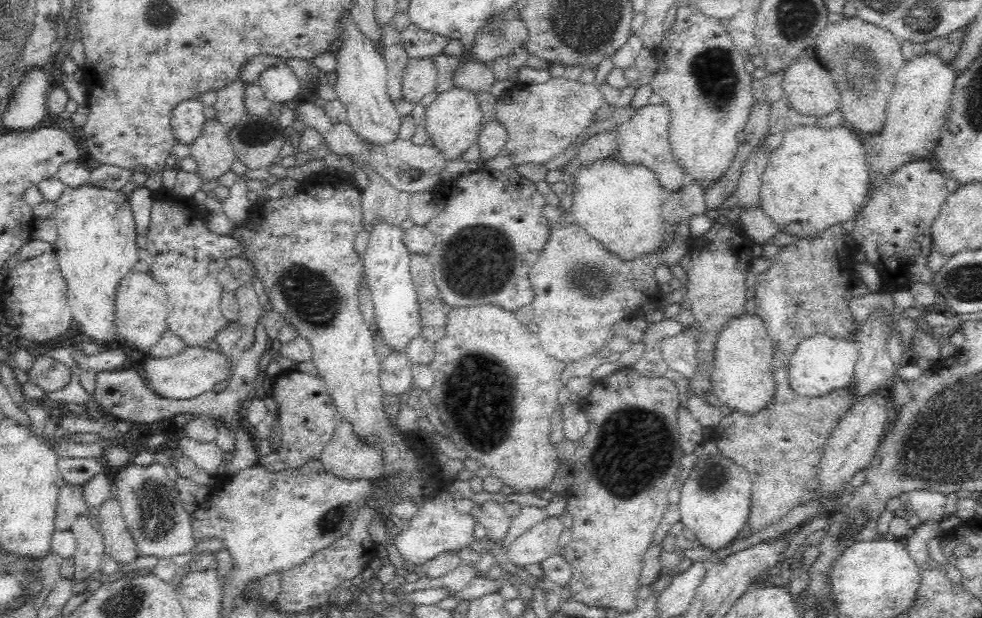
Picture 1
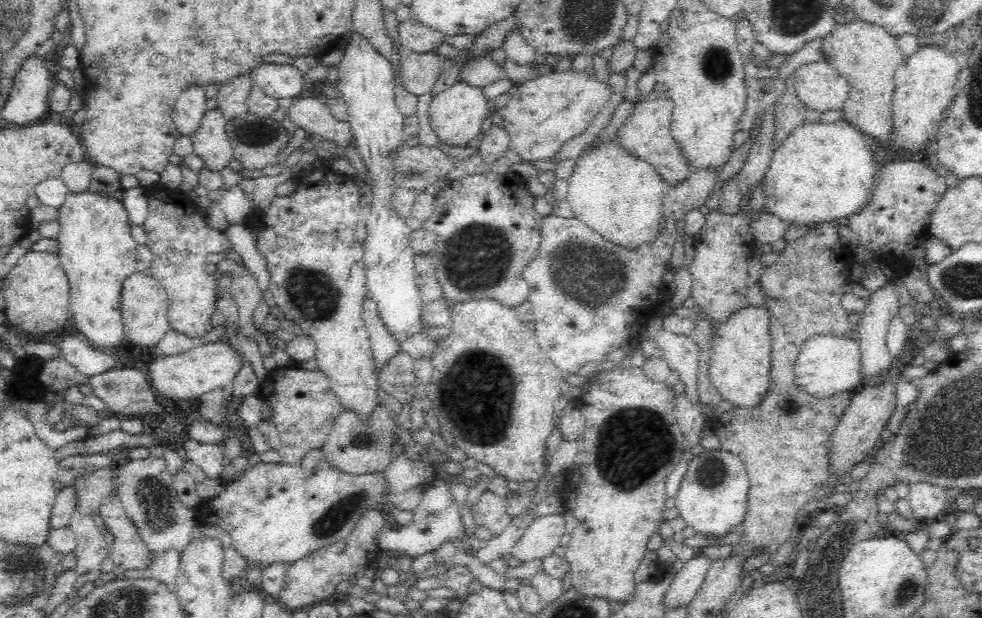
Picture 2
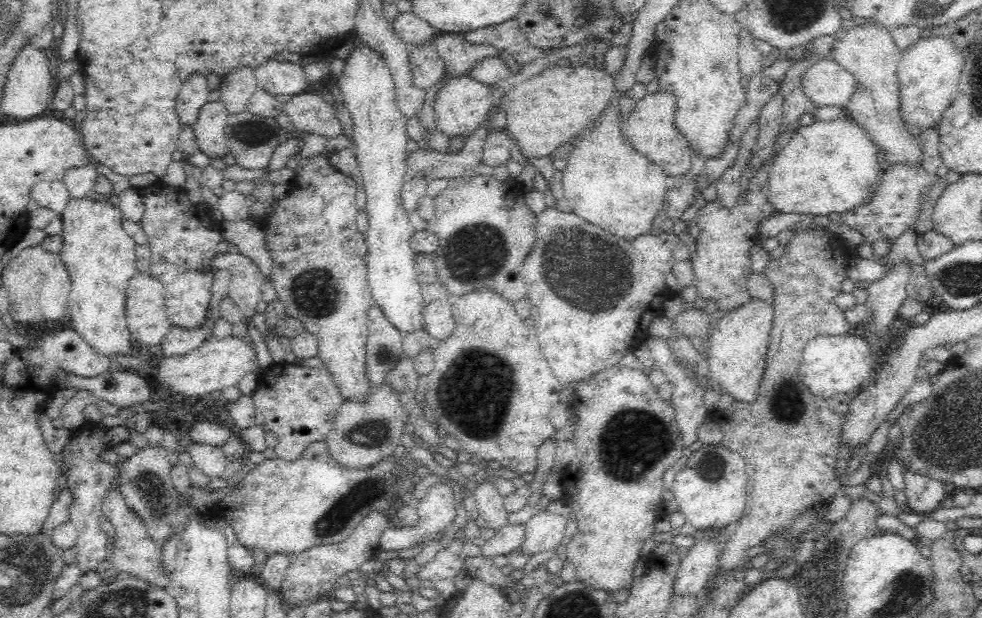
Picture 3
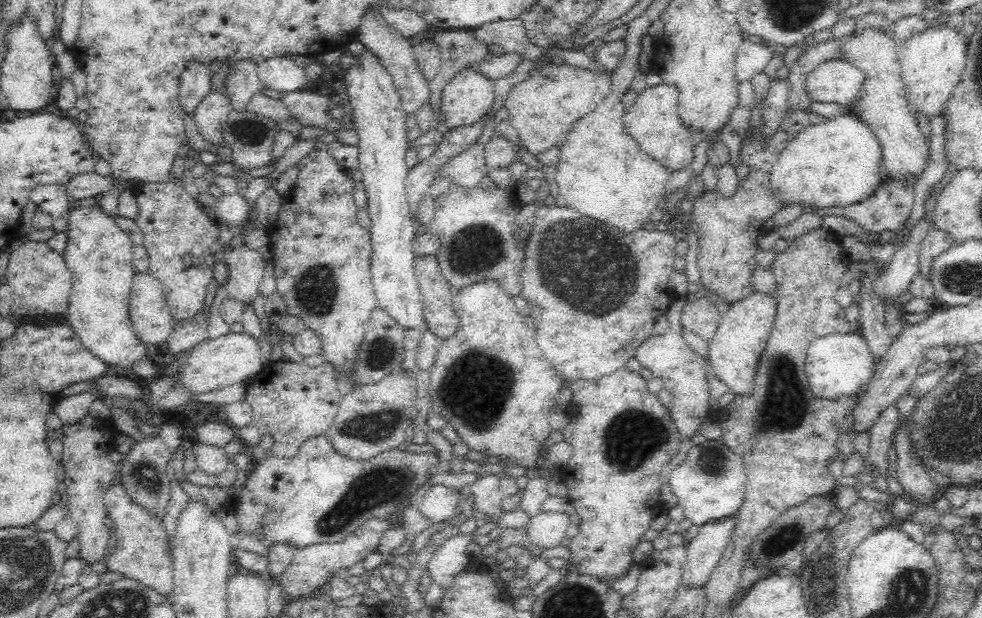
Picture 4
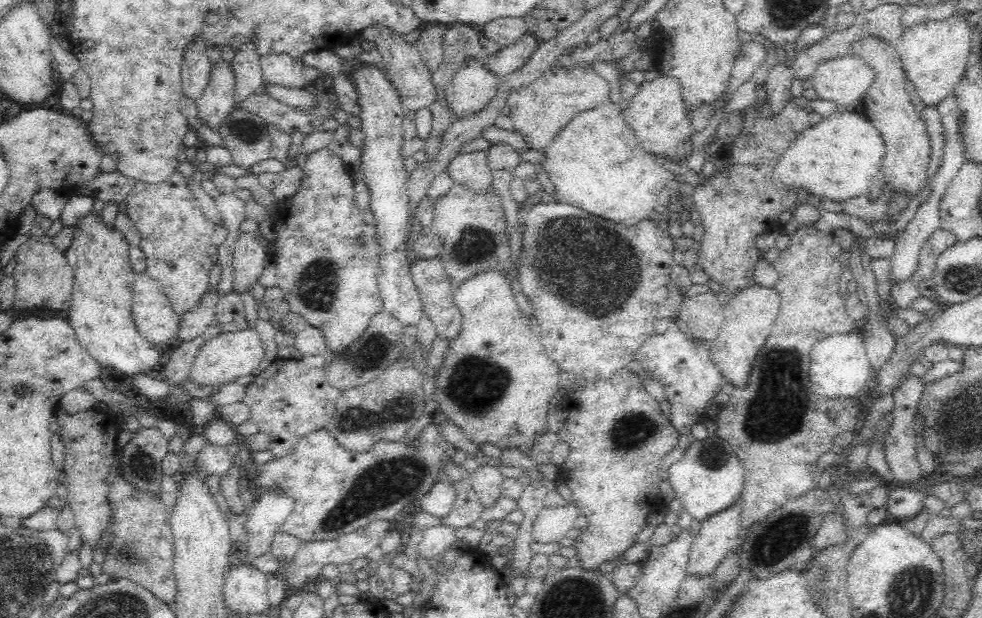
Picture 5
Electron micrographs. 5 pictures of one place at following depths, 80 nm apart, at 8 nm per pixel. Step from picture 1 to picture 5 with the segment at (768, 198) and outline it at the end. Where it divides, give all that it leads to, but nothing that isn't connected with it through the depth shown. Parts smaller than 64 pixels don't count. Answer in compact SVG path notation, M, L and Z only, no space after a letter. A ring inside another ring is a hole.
M843 108L824 118L821 122L810 125L784 149L774 167L774 180L778 185L794 188L800 196L810 195L830 198L834 202L868 195L870 187L882 178L882 161L885 157L885 142L871 120L859 108Z

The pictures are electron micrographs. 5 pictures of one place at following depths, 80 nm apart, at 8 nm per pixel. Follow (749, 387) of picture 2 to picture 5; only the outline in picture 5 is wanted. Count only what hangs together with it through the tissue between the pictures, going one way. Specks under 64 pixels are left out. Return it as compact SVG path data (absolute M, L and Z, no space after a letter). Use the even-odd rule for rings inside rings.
M746 286L725 304L725 322L718 337L710 342L712 360L716 368L727 378L729 385L742 386L748 382L750 366L764 346L772 324L780 310L780 296L767 286Z

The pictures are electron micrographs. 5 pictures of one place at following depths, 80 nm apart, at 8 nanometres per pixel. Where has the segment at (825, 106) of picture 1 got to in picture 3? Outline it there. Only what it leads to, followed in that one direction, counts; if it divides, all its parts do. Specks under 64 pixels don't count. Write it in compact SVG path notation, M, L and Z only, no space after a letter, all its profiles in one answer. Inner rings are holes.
M830 55L810 67L802 77L802 90L815 106L845 107L857 87L856 77Z

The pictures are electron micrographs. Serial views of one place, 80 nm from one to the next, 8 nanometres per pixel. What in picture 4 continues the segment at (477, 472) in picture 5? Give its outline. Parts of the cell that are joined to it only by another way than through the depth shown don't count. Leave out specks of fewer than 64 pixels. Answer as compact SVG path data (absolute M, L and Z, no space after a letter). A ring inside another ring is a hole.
M486 473L476 478L477 480L468 486L474 498L475 508L485 512L492 525L503 514L502 499L505 497L500 489L500 478L496 473Z

